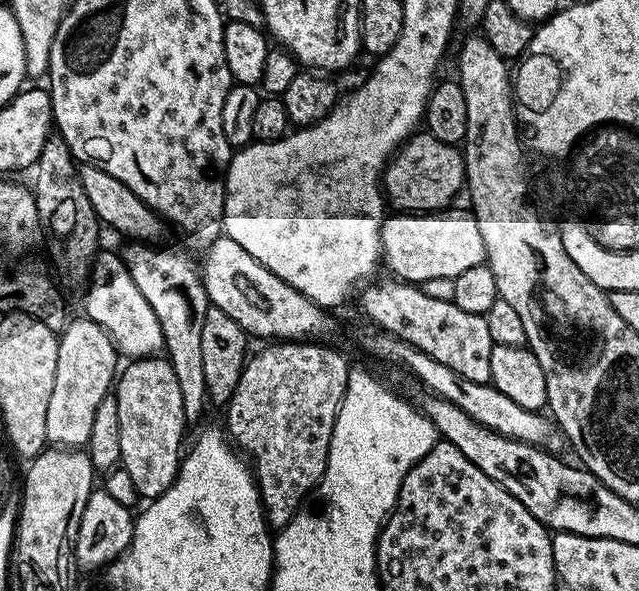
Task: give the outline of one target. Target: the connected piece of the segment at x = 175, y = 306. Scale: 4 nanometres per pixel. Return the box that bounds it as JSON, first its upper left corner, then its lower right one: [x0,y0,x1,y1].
[122,244,209,423]

